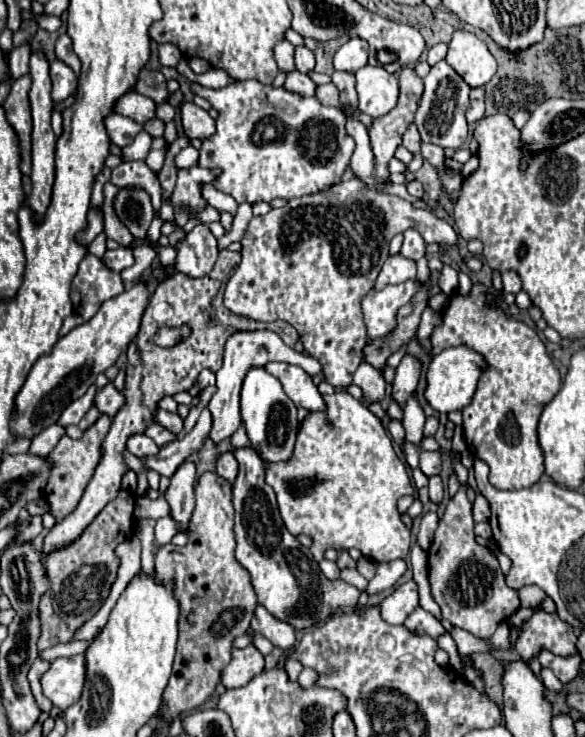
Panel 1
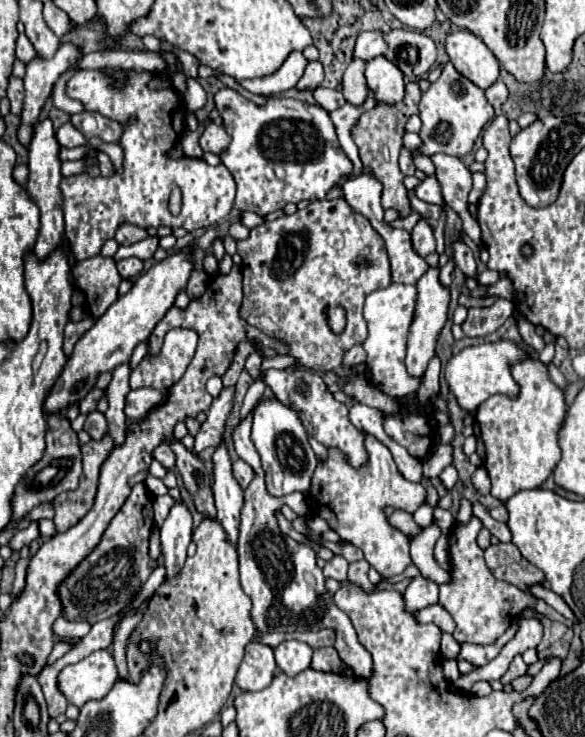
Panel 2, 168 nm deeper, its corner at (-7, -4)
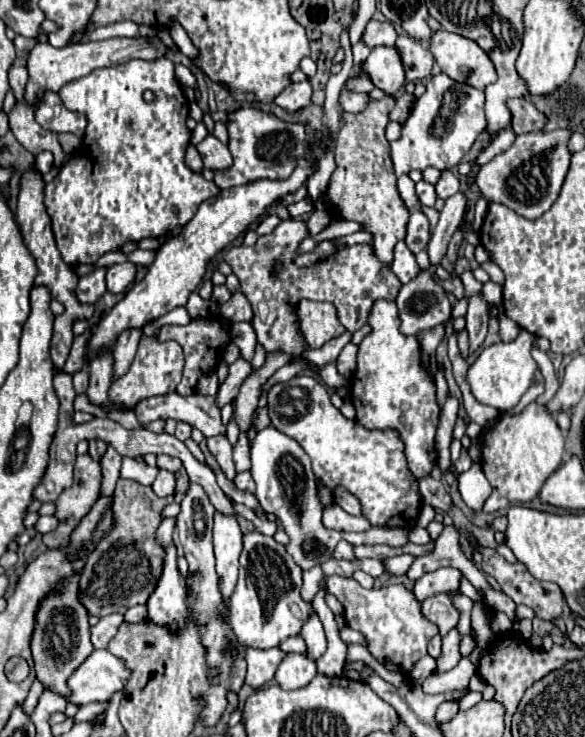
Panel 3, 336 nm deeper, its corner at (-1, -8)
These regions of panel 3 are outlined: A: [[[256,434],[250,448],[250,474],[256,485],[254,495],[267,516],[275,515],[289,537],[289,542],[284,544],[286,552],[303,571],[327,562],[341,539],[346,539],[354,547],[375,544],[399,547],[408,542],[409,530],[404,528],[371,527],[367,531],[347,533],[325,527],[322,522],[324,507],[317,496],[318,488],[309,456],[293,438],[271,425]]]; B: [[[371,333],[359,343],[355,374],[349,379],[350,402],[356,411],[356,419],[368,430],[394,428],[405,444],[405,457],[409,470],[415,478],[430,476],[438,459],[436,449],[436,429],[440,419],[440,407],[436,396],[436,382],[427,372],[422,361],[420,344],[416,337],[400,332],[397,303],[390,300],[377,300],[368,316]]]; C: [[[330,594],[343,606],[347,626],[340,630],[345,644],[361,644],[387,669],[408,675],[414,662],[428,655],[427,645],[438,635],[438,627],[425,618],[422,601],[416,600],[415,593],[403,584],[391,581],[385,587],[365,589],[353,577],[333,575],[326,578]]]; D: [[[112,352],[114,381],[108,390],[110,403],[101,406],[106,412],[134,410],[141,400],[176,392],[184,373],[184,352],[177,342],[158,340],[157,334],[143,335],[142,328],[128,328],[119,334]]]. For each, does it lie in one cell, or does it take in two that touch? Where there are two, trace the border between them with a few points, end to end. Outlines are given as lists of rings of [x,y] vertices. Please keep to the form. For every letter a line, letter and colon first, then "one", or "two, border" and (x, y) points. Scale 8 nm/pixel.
A: one
B: one
C: two, border (347, 626), (360, 631), (366, 639), (367, 646)
D: two, border (142, 334), (138, 339), (136, 351), (126, 372), (114, 379)

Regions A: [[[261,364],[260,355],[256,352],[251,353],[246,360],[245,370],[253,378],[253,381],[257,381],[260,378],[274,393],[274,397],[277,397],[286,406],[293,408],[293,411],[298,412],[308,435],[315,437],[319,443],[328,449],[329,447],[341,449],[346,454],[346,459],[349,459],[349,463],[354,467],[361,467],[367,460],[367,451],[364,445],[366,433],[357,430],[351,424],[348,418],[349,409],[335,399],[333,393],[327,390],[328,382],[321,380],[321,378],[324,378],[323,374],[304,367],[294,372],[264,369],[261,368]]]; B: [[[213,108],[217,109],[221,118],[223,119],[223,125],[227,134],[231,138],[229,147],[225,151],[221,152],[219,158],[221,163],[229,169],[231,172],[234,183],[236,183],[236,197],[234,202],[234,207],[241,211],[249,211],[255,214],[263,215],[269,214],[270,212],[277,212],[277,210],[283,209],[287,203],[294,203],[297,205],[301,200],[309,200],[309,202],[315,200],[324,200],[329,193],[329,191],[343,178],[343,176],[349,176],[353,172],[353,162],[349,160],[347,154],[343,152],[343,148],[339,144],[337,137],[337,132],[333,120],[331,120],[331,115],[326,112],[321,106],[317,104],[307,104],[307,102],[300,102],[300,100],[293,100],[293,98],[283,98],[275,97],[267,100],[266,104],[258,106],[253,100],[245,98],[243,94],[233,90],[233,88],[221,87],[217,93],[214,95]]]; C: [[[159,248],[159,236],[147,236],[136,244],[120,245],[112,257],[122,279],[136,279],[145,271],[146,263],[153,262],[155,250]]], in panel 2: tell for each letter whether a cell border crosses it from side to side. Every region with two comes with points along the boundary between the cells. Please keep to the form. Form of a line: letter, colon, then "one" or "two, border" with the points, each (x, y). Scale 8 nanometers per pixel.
A: one
B: one
C: two, border (116, 262), (119, 259), (130, 256), (138, 257), (146, 262)

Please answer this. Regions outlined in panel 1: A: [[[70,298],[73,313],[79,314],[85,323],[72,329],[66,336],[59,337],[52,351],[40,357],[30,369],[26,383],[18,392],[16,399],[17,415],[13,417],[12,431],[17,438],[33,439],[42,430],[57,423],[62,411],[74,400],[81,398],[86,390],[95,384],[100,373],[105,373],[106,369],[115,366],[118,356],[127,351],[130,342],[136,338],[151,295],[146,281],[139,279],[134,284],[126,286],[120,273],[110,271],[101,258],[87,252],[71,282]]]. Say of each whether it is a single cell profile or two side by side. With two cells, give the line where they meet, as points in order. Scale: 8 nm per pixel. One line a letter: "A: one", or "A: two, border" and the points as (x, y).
A: two, border (126, 286), (120, 293), (110, 297), (85, 321)

